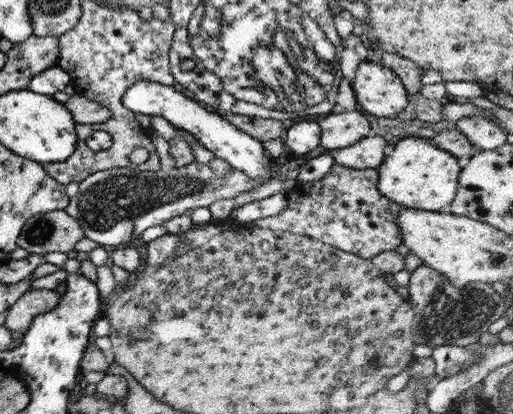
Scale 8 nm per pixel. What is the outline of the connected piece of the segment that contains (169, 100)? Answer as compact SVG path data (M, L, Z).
M146 81L136 82L122 94L121 104L134 114L160 115L173 127L187 131L199 143L202 143L204 149L214 153L218 159L223 159L231 168L240 170L251 180L262 178L266 183L275 176L262 143L242 133L237 127L234 127L234 124L228 123L218 115L218 111L213 111L196 102L177 86L164 86L160 83Z

